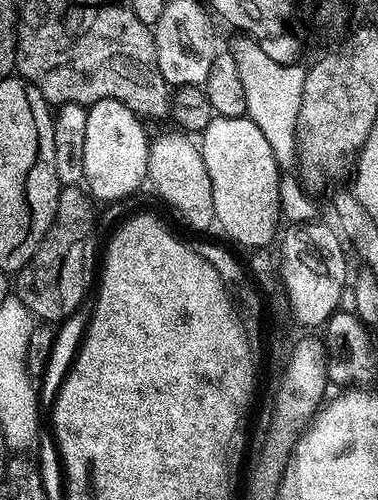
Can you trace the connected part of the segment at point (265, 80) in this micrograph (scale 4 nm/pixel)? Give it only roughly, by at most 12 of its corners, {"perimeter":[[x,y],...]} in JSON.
{"perimeter":[[238,35],[246,114],[281,172],[297,168],[305,66]]}

